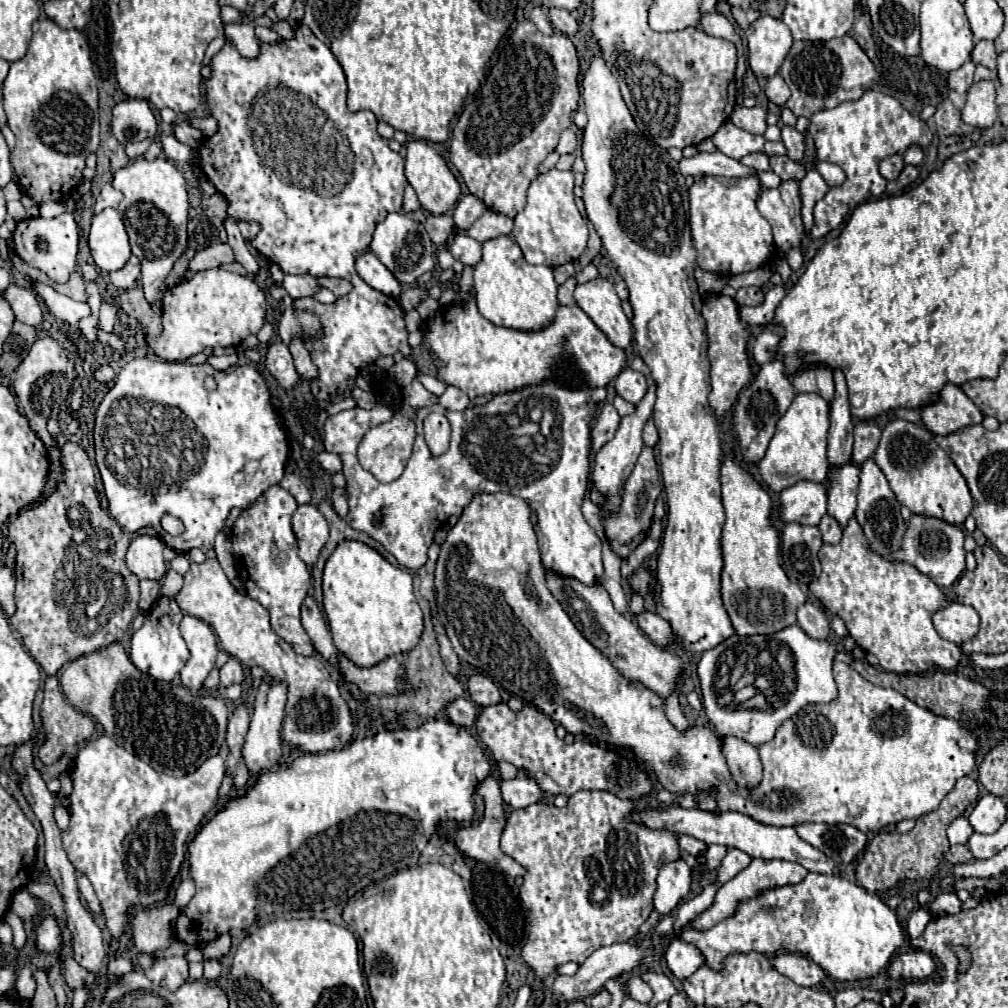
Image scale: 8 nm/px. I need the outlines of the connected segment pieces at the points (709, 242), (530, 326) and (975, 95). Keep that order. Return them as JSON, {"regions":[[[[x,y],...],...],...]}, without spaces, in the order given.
{"regions":[[[[700,177],[690,187],[690,229],[698,253],[696,265],[724,277],[748,273],[774,257],[774,239],[768,221],[756,209],[760,181],[756,177],[726,179]]],[[[510,235],[488,239],[482,247],[482,259],[474,265],[474,291],[480,313],[502,327],[528,331],[546,327],[554,319],[558,307],[558,285],[552,277],[552,267],[526,263],[520,247]]],[[[978,81],[968,89],[966,105],[962,109],[962,119],[974,127],[992,127],[998,117],[998,109],[994,103],[996,85],[994,81]]]]}

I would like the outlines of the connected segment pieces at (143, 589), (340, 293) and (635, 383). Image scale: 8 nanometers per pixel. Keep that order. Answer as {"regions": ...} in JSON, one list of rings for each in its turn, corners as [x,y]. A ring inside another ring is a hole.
{"regions":[[[[148,579],[140,581],[140,600],[138,605],[142,611],[148,611],[158,597],[160,597],[160,583],[158,581]]],[[[322,277],[322,279],[318,279],[320,281],[320,285],[324,285],[326,289],[330,289],[336,297],[344,297],[350,289],[352,289],[352,285],[348,283],[348,281],[344,281],[344,279],[330,279],[330,277]]],[[[626,367],[616,377],[614,389],[616,389],[616,395],[620,395],[624,401],[636,405],[636,403],[640,403],[640,399],[646,393],[648,381],[646,381],[646,377],[640,371],[634,371],[634,369]]]]}

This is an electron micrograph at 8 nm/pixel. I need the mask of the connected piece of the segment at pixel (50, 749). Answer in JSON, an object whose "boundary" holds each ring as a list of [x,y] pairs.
{"boundary":[[[48,677],[46,679],[44,703],[42,703],[40,717],[42,717],[42,727],[44,727],[44,739],[38,745],[38,757],[42,759],[44,765],[52,765],[62,753],[68,753],[74,759],[80,743],[84,743],[86,739],[90,739],[92,733],[94,733],[94,721],[88,719],[88,717],[84,717],[82,711],[78,711],[78,709],[74,709],[70,705],[70,701],[60,691],[60,685],[58,685],[56,677]]]}

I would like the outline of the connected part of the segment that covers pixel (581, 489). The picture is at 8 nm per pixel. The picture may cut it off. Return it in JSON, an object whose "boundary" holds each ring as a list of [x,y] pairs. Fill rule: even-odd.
{"boundary":[[[542,383],[542,385],[526,387],[514,393],[496,395],[490,403],[482,407],[470,405],[466,411],[460,411],[460,413],[448,411],[440,405],[422,407],[418,409],[418,417],[416,417],[418,435],[416,435],[412,457],[404,473],[392,483],[380,483],[378,479],[374,479],[374,475],[370,475],[368,471],[360,467],[357,457],[358,445],[368,429],[390,420],[392,413],[388,407],[380,407],[380,405],[374,405],[372,409],[354,407],[354,409],[340,411],[338,415],[328,417],[324,425],[324,431],[326,431],[324,445],[326,445],[326,451],[336,453],[344,465],[342,471],[346,477],[346,493],[348,493],[348,505],[350,505],[346,521],[354,529],[366,531],[376,541],[380,541],[398,559],[400,565],[408,569],[420,569],[428,561],[426,551],[432,545],[434,533],[450,515],[460,515],[464,511],[464,507],[468,505],[468,493],[476,495],[476,493],[504,491],[504,493],[522,497],[530,503],[532,521],[534,521],[534,529],[536,529],[540,551],[542,551],[542,565],[560,575],[574,577],[582,581],[584,585],[594,585],[596,573],[598,573],[598,581],[604,575],[602,541],[598,539],[596,531],[584,519],[580,507],[582,507],[582,499],[590,483],[588,481],[590,477],[590,421],[596,415],[596,409],[598,405],[590,403],[590,389],[568,389],[558,383]],[[534,407],[546,407],[546,413],[542,411],[542,417],[536,417],[530,421]],[[430,411],[444,413],[452,425],[450,447],[446,453],[438,457],[430,453],[430,447],[424,441],[422,421]]]}

